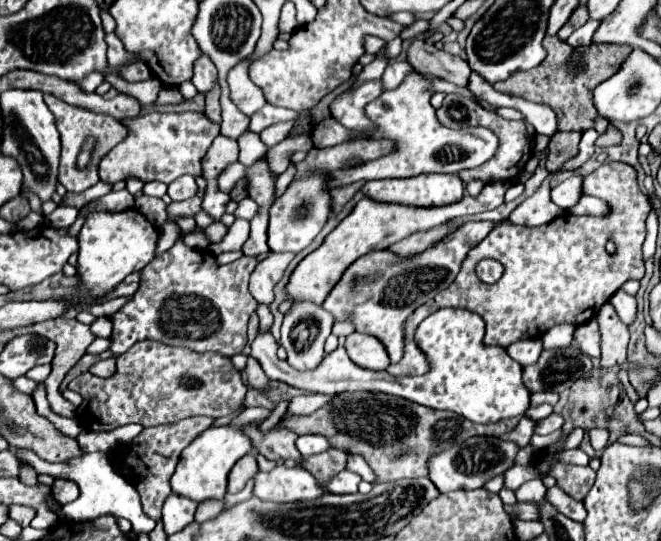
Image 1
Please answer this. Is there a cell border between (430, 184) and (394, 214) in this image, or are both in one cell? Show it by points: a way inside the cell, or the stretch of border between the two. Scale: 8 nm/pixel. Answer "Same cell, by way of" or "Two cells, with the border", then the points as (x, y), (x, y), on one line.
Two cells, with the border (365, 196), (380, 203), (395, 203), (419, 208), (440, 208), (459, 203), (466, 193)

